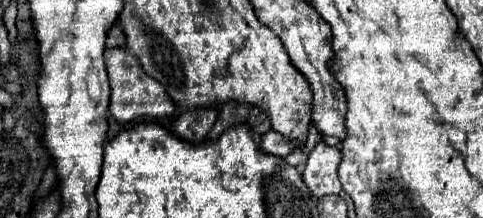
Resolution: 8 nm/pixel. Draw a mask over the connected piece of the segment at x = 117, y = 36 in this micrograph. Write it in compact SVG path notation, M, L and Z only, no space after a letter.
M115 24L111 30L109 30L109 38L107 38L107 48L113 48L113 46L125 46L125 34L121 30L119 24Z

